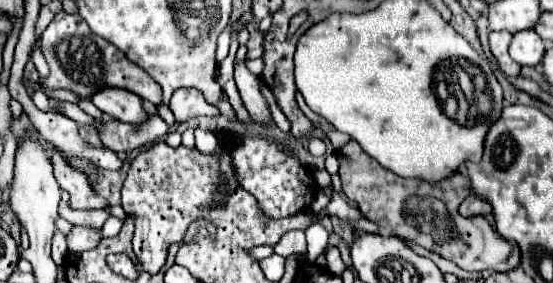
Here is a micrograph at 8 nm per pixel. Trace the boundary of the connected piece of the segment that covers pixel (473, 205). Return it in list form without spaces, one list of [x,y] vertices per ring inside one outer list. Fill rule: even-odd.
[[[470,195],[466,201],[462,201],[458,213],[464,215],[464,217],[474,217],[474,215],[484,215],[484,217],[488,217],[488,215],[492,213],[492,207],[490,207],[486,201],[482,201],[480,197]]]

